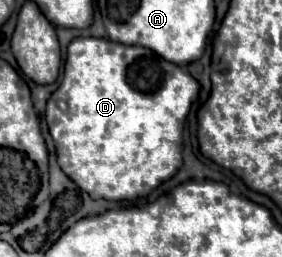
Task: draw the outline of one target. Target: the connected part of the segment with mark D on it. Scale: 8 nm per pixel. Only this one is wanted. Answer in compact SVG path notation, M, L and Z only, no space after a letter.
M74 38L66 50L66 64L64 64L64 76L58 86L58 90L50 96L46 104L46 122L50 136L54 132L54 142L56 142L56 156L58 156L58 166L62 172L72 178L84 192L88 192L92 198L106 198L106 200L134 200L140 196L150 194L160 182L172 178L176 170L182 166L182 152L180 152L180 140L182 140L182 128L186 122L186 116L190 112L192 102L198 98L198 82L186 74L178 64L172 64L164 60L162 56L154 54L148 48L142 46L126 46L120 42L112 42L108 38Z

